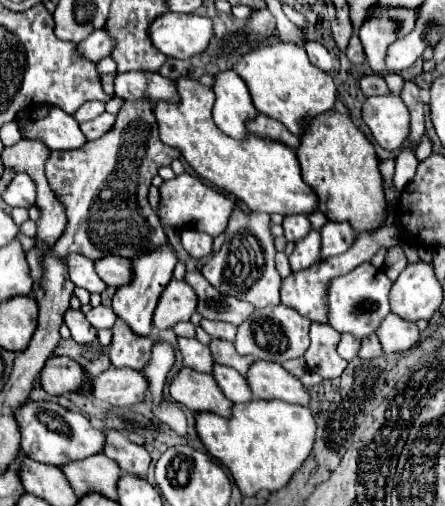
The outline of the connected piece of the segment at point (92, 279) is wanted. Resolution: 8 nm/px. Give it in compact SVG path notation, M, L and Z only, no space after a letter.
M68 254L64 258L66 266L68 266L68 274L70 280L74 282L74 286L80 286L88 292L102 292L106 288L106 284L100 280L100 276L94 270L94 262L88 260L86 256L80 254Z

